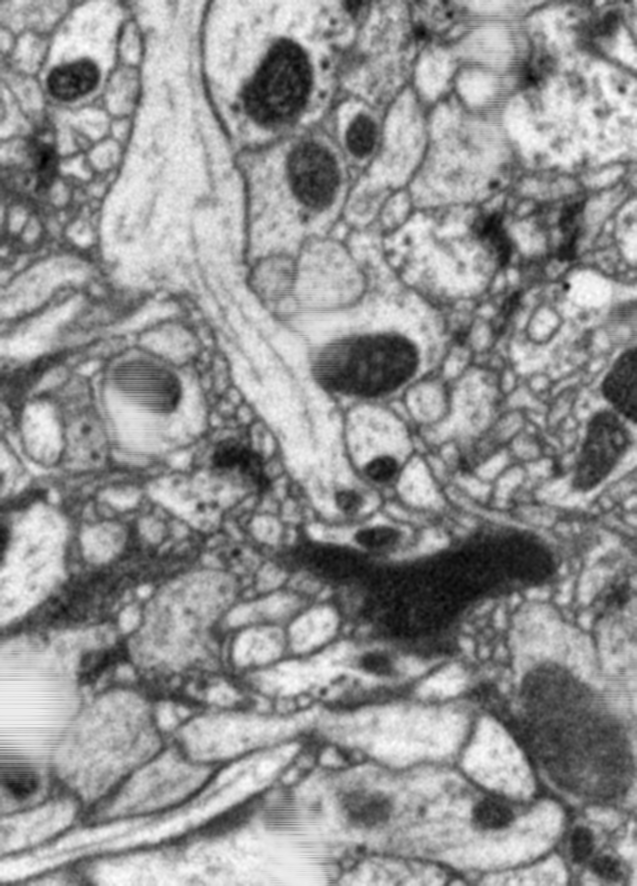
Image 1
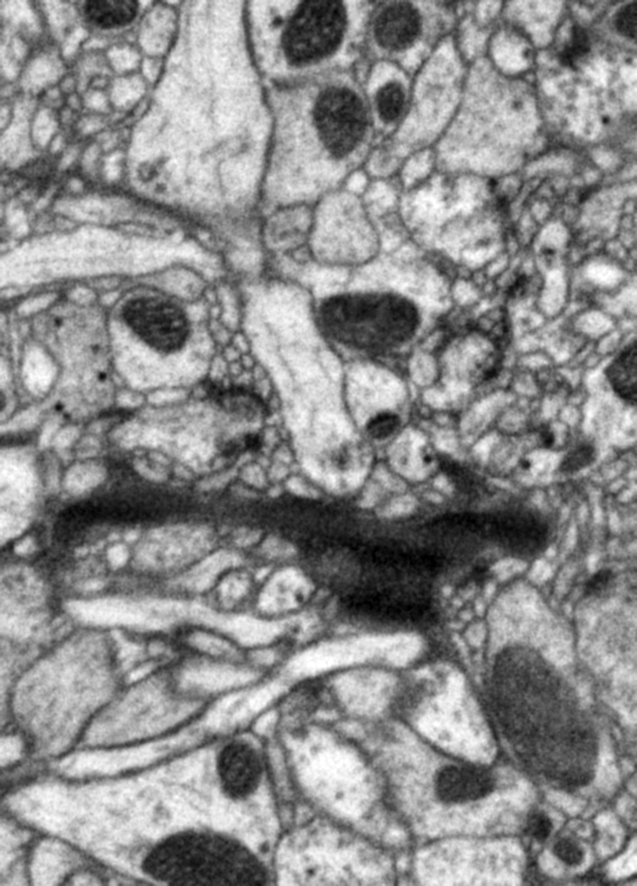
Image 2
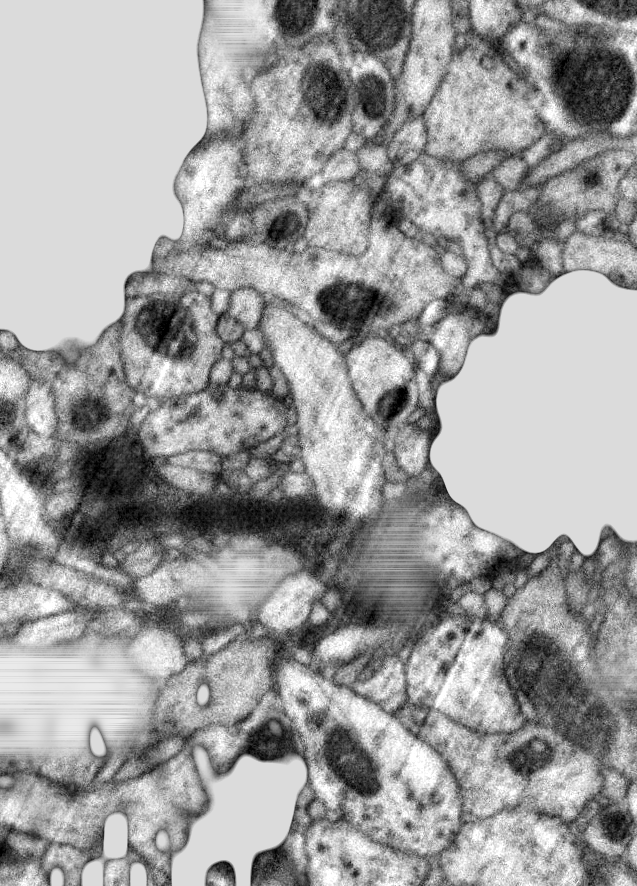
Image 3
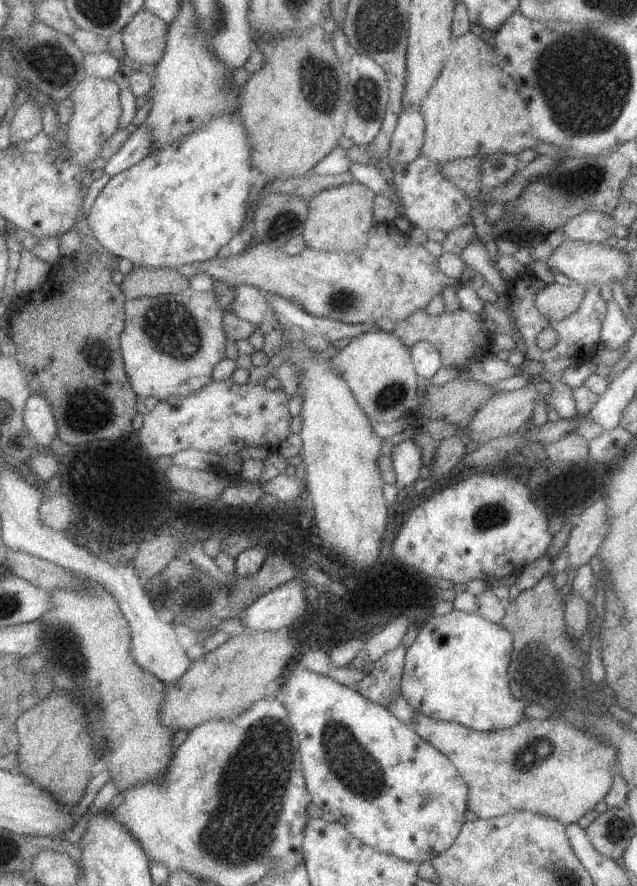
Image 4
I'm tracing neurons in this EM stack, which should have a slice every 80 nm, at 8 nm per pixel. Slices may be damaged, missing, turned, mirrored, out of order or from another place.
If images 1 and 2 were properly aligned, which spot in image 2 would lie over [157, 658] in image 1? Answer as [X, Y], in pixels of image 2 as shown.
[137, 596]

